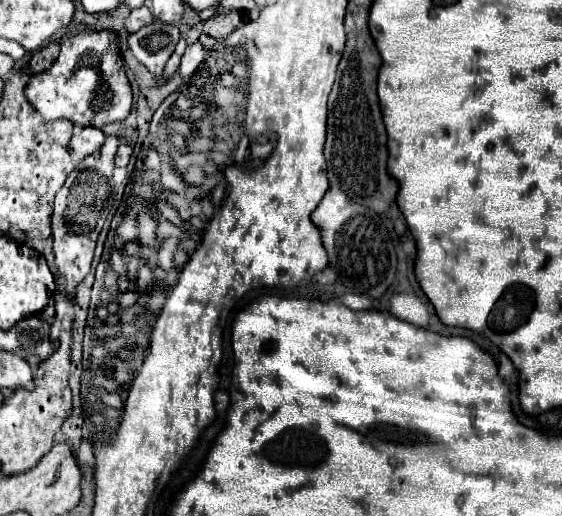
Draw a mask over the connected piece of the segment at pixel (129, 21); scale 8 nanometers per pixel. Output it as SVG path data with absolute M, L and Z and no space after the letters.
M142 6L138 10L132 10L130 16L126 18L126 30L128 32L138 32L140 28L144 28L148 24L152 24L152 14L146 6Z

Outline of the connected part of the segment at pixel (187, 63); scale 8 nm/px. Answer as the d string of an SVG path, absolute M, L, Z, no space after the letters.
M194 42L186 48L186 52L182 56L182 62L180 62L180 74L184 76L184 80L188 80L196 72L196 68L204 62L206 52L208 50L200 42Z

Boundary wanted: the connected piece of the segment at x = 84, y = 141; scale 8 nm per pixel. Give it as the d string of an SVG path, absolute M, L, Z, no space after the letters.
M90 126L90 128L82 128L80 132L76 132L72 136L72 142L70 142L70 154L72 154L72 160L74 162L80 162L84 160L86 156L98 152L104 144L106 136L100 128L96 126Z

